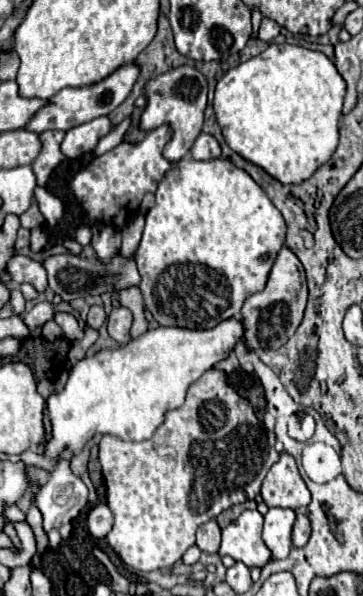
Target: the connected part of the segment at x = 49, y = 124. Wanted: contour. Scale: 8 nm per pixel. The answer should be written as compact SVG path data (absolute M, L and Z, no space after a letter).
M126 63L126 65L118 67L112 75L108 75L106 79L102 79L98 83L92 83L92 85L86 85L86 87L66 87L50 99L50 105L44 107L44 111L36 113L36 119L32 119L32 123L28 123L26 129L28 131L32 129L34 133L48 131L48 129L68 131L68 129L72 129L80 123L92 121L100 115L108 115L130 95L134 83L138 81L138 75L140 75L140 65L138 63Z

